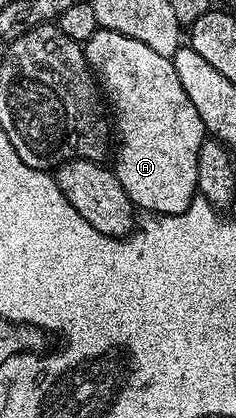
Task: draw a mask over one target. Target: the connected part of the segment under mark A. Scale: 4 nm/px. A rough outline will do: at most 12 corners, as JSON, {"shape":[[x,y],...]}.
{"shape":[[98,28],[84,42],[138,211],[198,197],[207,131],[172,58]]}

